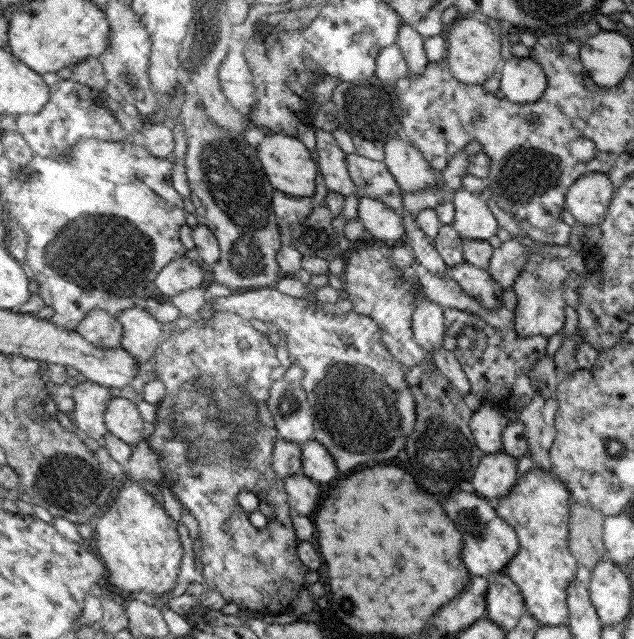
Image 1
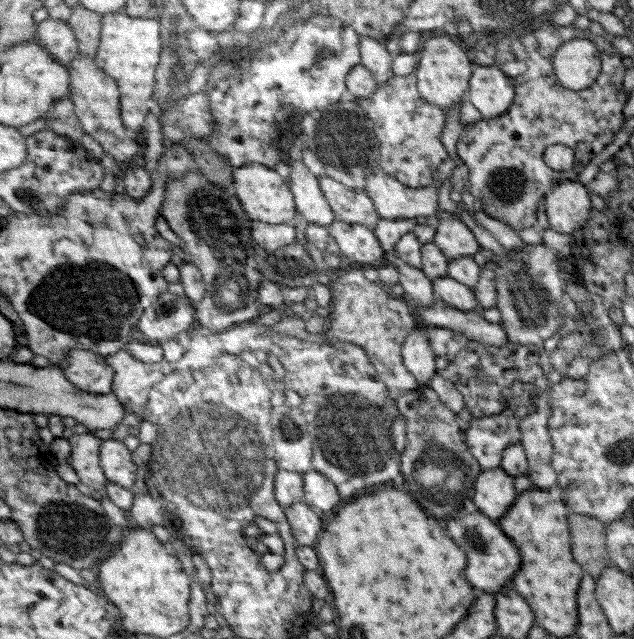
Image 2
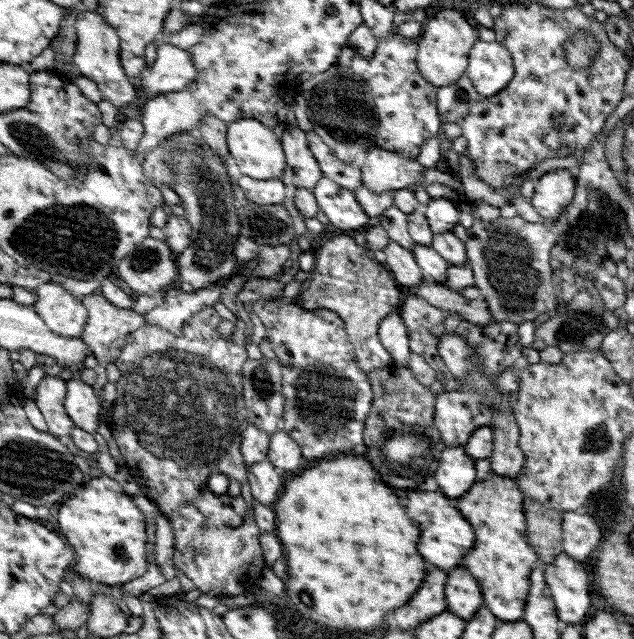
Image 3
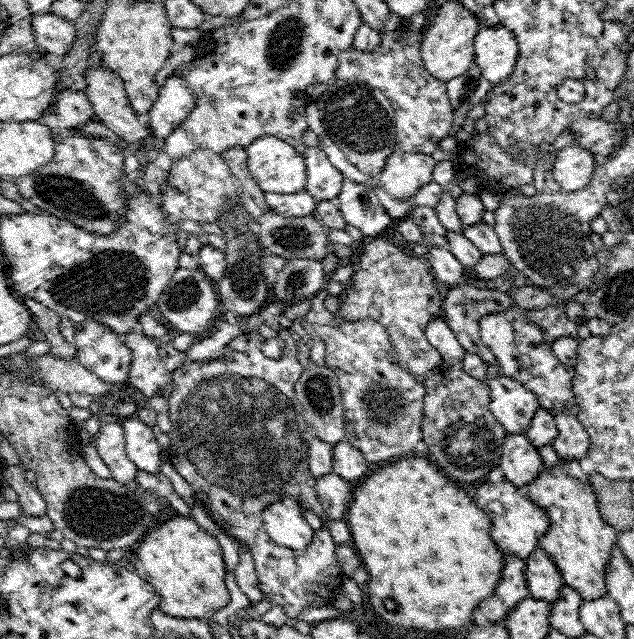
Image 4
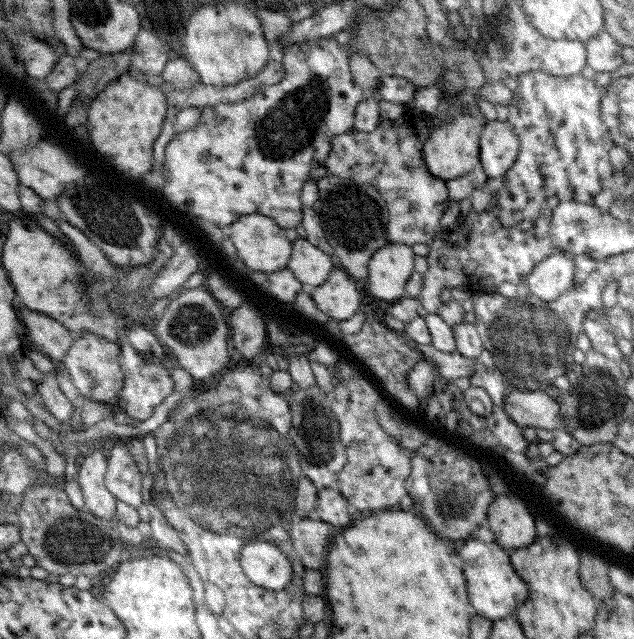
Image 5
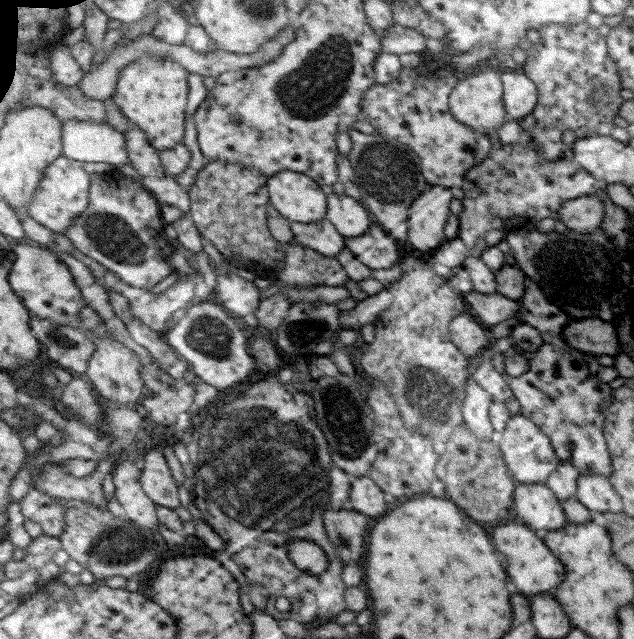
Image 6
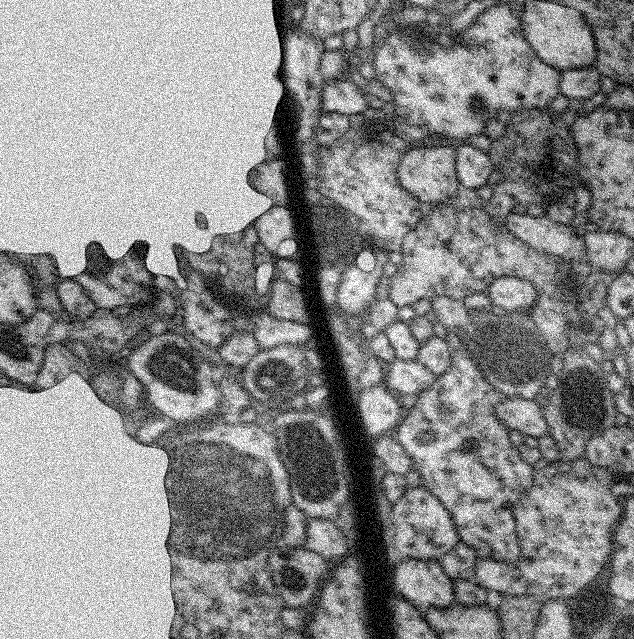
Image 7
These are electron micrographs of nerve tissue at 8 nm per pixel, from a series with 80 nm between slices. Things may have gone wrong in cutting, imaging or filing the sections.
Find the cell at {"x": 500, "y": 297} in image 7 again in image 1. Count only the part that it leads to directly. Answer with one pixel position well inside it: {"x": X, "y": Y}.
{"x": 587, "y": 200}

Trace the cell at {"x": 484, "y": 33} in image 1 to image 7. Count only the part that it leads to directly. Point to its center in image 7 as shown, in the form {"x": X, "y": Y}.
{"x": 426, "y": 174}

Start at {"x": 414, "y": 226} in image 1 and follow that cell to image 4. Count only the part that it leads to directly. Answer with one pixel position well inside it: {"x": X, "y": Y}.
{"x": 448, "y": 271}

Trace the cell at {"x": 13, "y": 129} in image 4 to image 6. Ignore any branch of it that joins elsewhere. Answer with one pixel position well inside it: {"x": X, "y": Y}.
{"x": 64, "y": 194}

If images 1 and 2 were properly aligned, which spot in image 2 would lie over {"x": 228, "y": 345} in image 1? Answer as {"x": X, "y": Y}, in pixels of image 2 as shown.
{"x": 221, "y": 381}

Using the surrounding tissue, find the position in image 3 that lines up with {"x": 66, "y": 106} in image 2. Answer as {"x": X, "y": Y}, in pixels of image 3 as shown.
{"x": 68, "y": 46}

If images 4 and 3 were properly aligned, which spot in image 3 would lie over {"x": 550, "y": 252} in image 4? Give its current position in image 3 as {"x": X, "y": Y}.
{"x": 513, "y": 274}

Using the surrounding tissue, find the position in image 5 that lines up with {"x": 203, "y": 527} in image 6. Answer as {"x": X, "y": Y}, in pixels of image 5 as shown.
{"x": 161, "y": 528}

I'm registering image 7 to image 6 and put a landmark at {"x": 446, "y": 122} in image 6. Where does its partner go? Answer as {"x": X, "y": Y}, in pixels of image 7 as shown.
{"x": 393, "y": 186}

